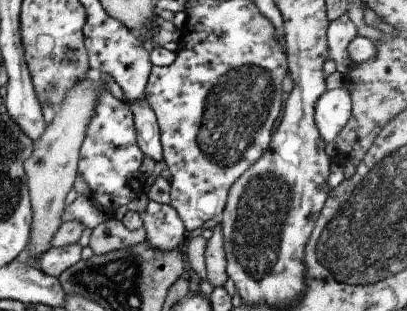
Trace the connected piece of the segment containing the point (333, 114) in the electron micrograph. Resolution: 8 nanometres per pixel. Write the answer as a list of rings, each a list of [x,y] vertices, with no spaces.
[[[343,87],[325,91],[314,104],[314,125],[324,145],[334,142],[350,117],[350,96]]]

